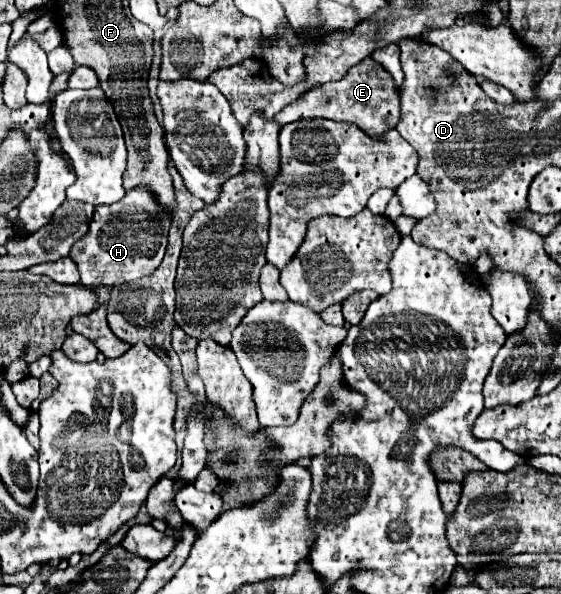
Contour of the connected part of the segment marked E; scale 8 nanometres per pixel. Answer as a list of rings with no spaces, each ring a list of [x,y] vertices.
[[[365,58],[357,66],[353,66],[339,82],[327,82],[323,86],[311,88],[301,98],[285,106],[279,114],[275,114],[275,122],[279,126],[303,120],[303,118],[329,118],[339,122],[351,122],[363,128],[369,136],[377,138],[385,130],[395,128],[399,122],[399,94],[395,90],[393,78],[379,66],[373,58]]]

